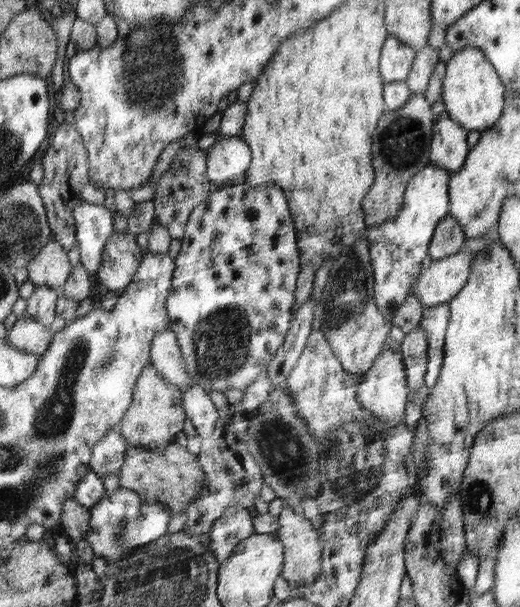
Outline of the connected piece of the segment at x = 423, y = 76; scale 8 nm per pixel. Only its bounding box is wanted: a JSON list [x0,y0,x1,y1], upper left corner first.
[405,45,440,94]

